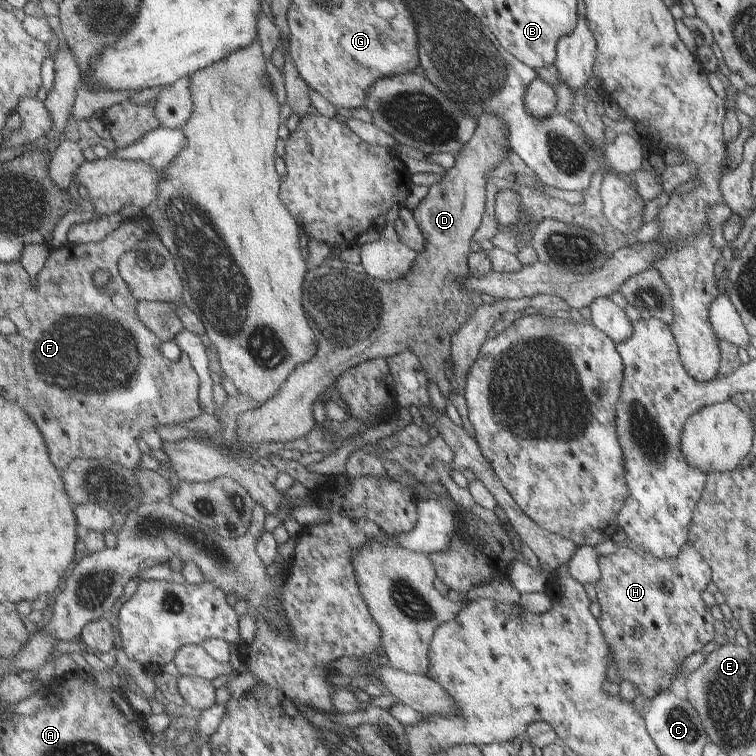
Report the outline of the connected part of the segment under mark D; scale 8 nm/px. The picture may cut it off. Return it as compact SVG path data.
M479 114L475 124L473 135L457 152L453 167L445 171L439 183L429 187L427 195L412 211L415 224L426 245L416 254L415 262L411 264L406 276L399 280L375 280L367 274L358 274L348 268L342 273L335 269L326 269L324 265L308 270L307 282L303 282L302 302L303 310L307 310L307 318L311 318L311 326L315 326L314 340L319 348L317 356L296 365L287 378L286 386L283 386L283 390L279 389L270 400L238 415L234 435L231 437L234 442L230 446L218 446L223 455L231 456L241 463L239 456L253 445L302 439L314 426L309 406L315 392L324 389L332 391L336 379L350 367L375 358L391 357L404 349L415 354L428 382L435 383L442 396L448 397L452 387L445 378L442 363L451 358L450 336L469 318L473 318L473 312L480 307L480 299L476 297L476 293L463 291L461 288L461 278L471 276L466 266L468 245L480 225L484 211L488 172L499 164L499 161L505 158L505 152L509 151L507 128L501 118L497 118L495 114Z

